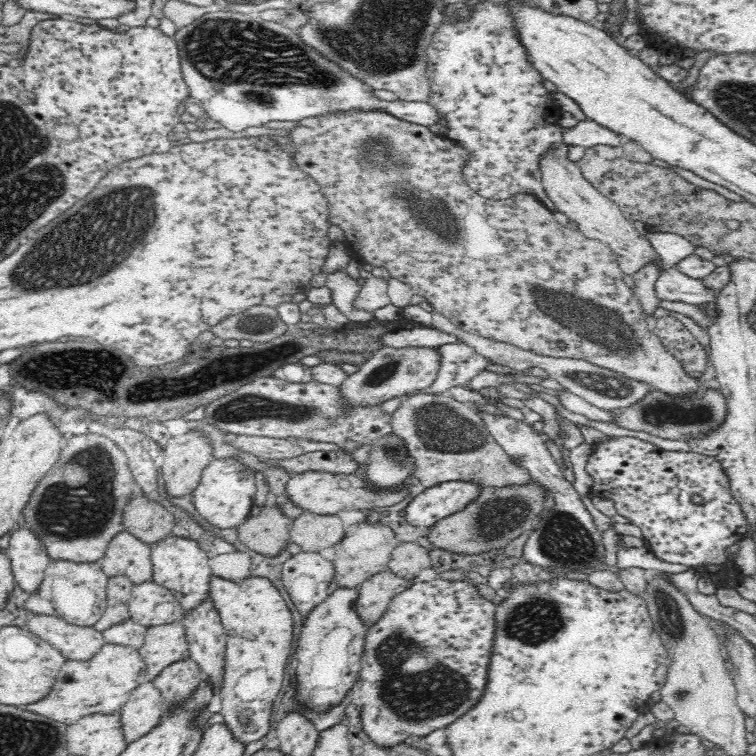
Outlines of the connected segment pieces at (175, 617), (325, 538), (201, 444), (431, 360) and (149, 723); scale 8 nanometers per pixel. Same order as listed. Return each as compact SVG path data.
M157 579L134 584L127 603L131 619L142 626L160 626L181 621L183 610L171 590L164 588Z
M304 510L291 521L290 535L300 550L320 553L324 548L338 545L345 536L345 529L337 515Z
M189 431L168 440L160 457L160 478L164 479L166 492L174 498L192 494L212 460L210 439L200 431Z
M412 346L408 348L382 347L374 352L359 369L348 375L339 386L342 397L350 407L374 407L397 397L414 395L432 386L440 368L440 355L434 347Z
M144 681L132 690L121 708L121 729L130 744L150 732L164 715L167 704L153 682Z

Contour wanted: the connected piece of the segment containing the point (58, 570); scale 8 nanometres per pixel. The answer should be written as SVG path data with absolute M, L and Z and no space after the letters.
M51 561L46 568L42 584L24 603L28 613L63 618L78 626L93 626L107 607L108 576L97 562Z

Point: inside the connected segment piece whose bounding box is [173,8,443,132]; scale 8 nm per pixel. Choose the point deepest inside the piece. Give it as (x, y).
(242, 78)

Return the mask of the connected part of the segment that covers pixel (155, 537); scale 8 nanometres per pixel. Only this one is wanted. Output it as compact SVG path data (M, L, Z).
M144 494L130 498L124 506L125 531L153 546L172 533L175 518L170 507L150 500Z

